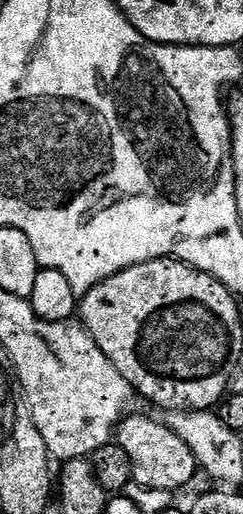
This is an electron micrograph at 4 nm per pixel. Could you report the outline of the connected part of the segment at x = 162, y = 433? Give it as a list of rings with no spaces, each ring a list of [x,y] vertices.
[[[133,414],[122,418],[115,431],[115,442],[127,452],[131,460],[133,482],[149,490],[181,490],[196,474],[199,467],[191,448],[164,421],[156,422],[145,414]]]

